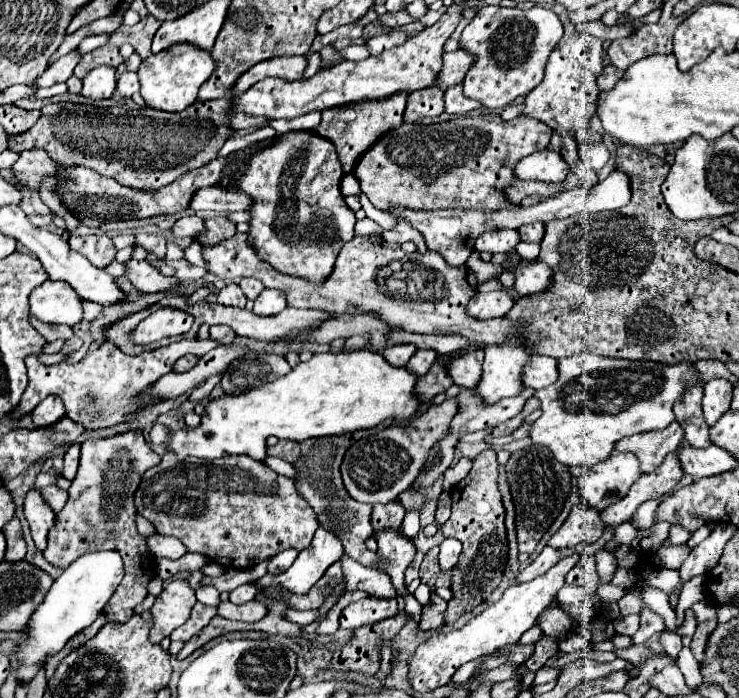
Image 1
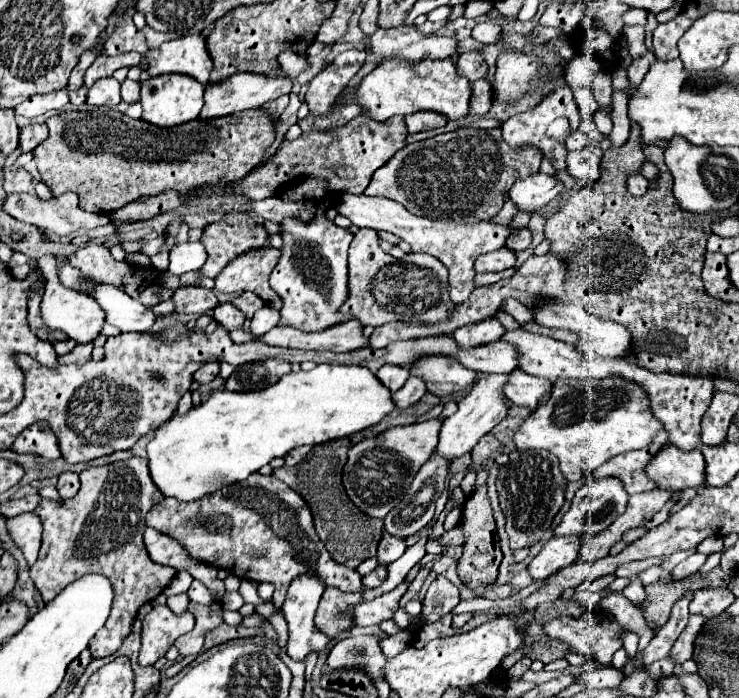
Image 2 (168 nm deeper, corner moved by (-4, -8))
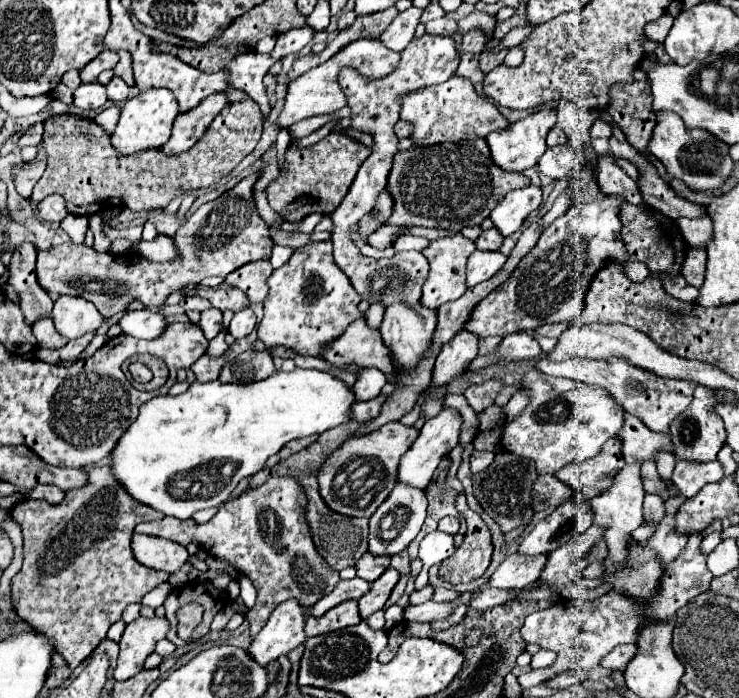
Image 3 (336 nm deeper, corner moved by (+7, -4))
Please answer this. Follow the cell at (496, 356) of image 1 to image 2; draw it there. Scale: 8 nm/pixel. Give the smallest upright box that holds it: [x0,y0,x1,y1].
[436,374,510,460]

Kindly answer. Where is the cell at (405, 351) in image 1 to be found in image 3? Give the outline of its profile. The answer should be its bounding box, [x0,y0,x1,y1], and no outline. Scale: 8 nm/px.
[353,370,387,402]

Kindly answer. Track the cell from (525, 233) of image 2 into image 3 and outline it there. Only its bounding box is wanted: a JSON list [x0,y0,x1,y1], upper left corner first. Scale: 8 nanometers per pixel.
[475,228,503,252]

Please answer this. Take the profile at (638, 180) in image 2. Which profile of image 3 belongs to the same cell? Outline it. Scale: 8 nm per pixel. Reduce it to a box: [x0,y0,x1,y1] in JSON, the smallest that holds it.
[599,156,647,206]

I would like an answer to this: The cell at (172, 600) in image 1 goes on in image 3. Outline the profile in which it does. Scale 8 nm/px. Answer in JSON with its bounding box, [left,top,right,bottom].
[113,618,167,682]

